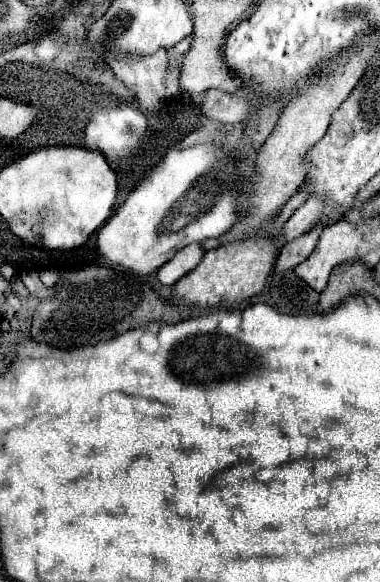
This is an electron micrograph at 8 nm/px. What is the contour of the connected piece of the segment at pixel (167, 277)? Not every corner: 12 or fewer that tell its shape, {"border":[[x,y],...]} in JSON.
{"border":[[190,244],[176,252],[158,280],[168,286],[196,268],[204,250]]}

